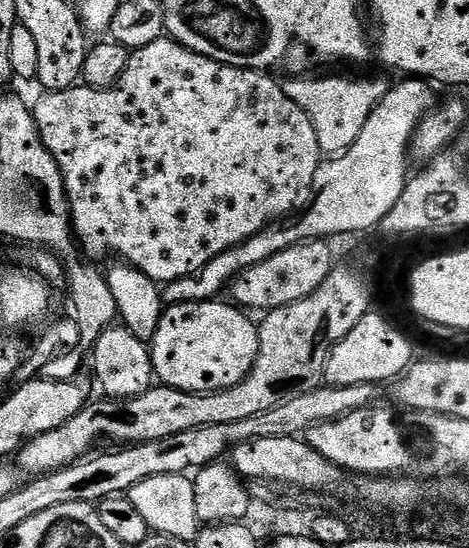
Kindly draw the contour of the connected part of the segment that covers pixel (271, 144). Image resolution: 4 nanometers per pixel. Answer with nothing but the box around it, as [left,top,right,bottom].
[32,38,324,286]

